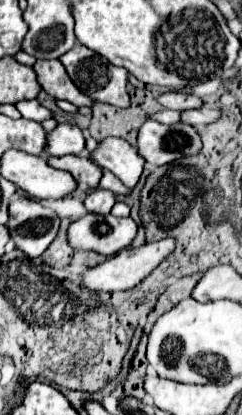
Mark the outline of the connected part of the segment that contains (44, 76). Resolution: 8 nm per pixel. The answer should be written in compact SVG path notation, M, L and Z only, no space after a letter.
M42 59L34 63L34 71L38 73L38 81L42 89L52 95L54 99L66 99L78 107L82 105L94 105L96 101L88 95L82 95L78 87L74 87L72 79L66 75L66 69L62 67L60 59Z

